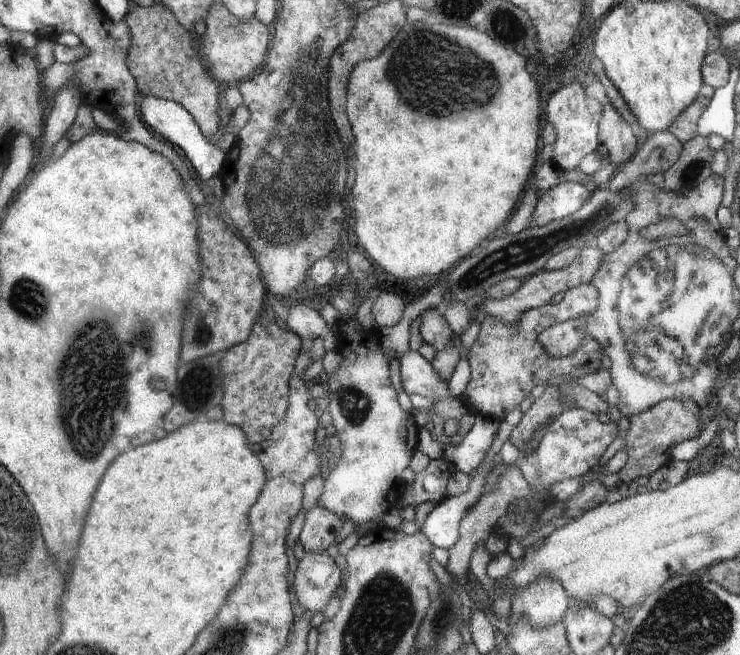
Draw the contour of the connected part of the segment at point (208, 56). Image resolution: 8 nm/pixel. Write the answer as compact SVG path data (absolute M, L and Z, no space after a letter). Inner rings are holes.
M223 2L213 4L207 16L206 31L202 35L199 56L204 60L205 66L209 66L209 72L221 83L237 85L237 81L251 76L255 70L259 70L266 62L269 52L269 28L259 20L251 18L247 22L239 20L225 6Z

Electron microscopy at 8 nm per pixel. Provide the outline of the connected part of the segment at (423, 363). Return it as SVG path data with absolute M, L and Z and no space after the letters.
M412 349L399 356L402 388L408 395L421 395L429 401L451 398L449 382L433 368L433 363Z

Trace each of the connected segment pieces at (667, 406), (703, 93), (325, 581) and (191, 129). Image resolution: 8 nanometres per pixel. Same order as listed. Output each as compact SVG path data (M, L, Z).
M665 399L650 406L645 412L639 412L630 416L629 430L623 432L622 439L625 440L624 450L627 460L617 473L619 484L634 481L638 476L649 477L650 474L671 461L671 451L676 444L682 440L693 440L700 433L699 408L693 400Z
M702 83L697 98L673 120L668 131L673 134L679 142L687 142L687 140L691 140L695 134L698 134L697 120L699 120L701 114L705 112L705 108L707 108L707 104L709 104L711 96L713 96L713 91L714 88Z
M305 552L298 561L293 583L301 606L314 613L323 612L337 588L342 586L341 573L327 552Z
M146 94L144 97L142 96L142 101L140 102L140 114L155 132L159 133L165 140L168 140L171 145L182 149L202 180L207 182L213 176L220 176L223 173L227 152L220 150L217 143L208 140L193 115L184 106L181 106L178 102L163 99L161 96L149 96Z

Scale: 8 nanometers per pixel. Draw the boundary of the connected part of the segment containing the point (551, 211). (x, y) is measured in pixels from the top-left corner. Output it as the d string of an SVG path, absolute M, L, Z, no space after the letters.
M570 180L558 184L538 200L530 228L541 228L576 214L577 210L585 206L587 196L589 192L582 183Z

